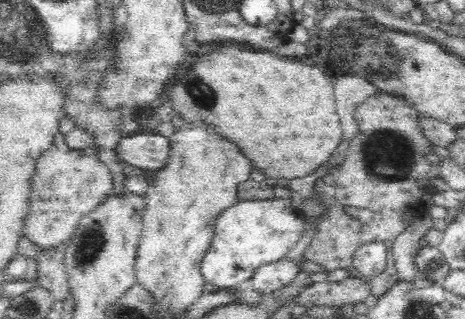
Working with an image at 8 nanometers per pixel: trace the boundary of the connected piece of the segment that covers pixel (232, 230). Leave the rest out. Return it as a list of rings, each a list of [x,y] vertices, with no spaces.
[[[289,196],[255,202],[238,201],[219,214],[211,246],[202,262],[202,273],[207,283],[216,285],[220,290],[237,287],[249,281],[257,267],[283,259],[301,240],[304,230],[304,218]]]

